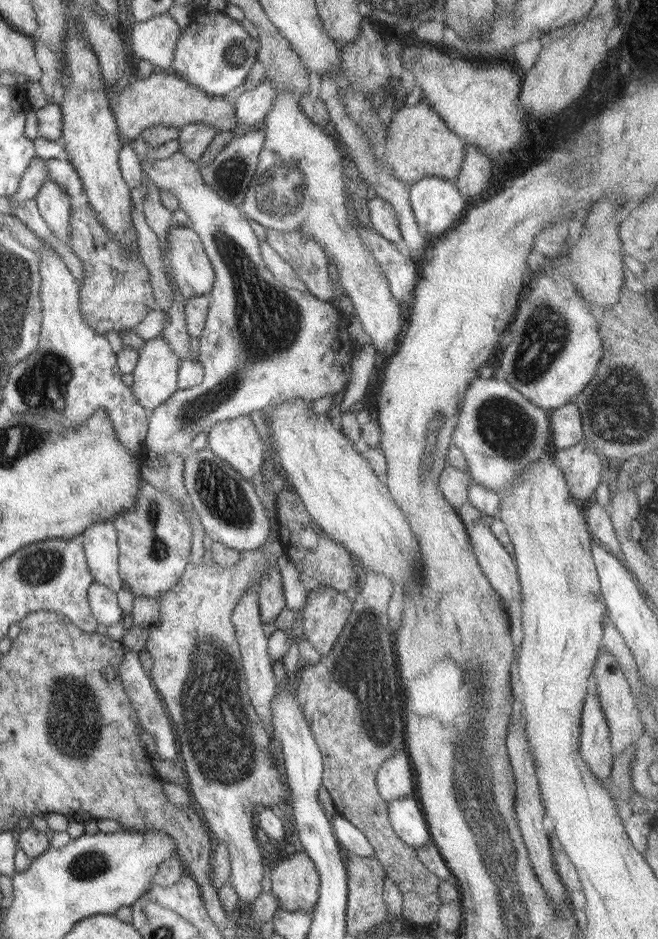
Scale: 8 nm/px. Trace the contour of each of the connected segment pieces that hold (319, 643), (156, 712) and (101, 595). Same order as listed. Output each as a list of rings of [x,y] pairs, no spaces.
[[[333,588],[310,590],[303,608],[303,638],[308,639],[320,655],[328,654],[346,626],[352,607],[353,601],[347,593]]]
[[[126,651],[122,655],[122,661],[120,661],[120,665],[116,668],[116,676],[120,678],[122,688],[124,688],[127,698],[130,700],[131,706],[136,708],[143,730],[152,734],[156,739],[156,754],[154,757],[161,758],[162,760],[176,761],[178,752],[180,752],[175,739],[177,736],[176,729],[173,726],[173,722],[169,717],[160,693],[158,693],[158,689],[153,685],[148,672],[142,667],[137,652]]]
[[[92,582],[92,586],[88,588],[88,603],[90,603],[91,611],[97,621],[106,627],[118,624],[120,620],[128,619],[120,607],[116,595],[117,592],[98,582]]]

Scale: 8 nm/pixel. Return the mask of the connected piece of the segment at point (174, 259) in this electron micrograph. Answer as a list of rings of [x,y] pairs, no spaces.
[[[190,226],[171,229],[168,235],[168,248],[166,252],[161,252],[162,262],[164,262],[166,276],[170,280],[171,286],[177,288],[177,292],[182,293],[187,299],[208,295],[213,289],[215,282],[214,269],[212,263],[204,250],[201,238],[191,230]]]

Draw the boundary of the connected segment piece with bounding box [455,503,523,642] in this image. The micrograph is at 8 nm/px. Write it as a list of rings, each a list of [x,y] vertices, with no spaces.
[[[466,503],[455,507],[455,509],[461,516],[468,536],[470,536],[470,542],[474,546],[474,555],[476,556],[478,565],[481,567],[488,581],[492,583],[492,587],[498,591],[500,599],[504,601],[504,606],[507,606],[504,609],[508,611],[508,617],[512,620],[512,639],[520,642],[522,640],[522,630],[520,630],[520,618],[522,618],[523,613],[521,608],[522,596],[520,578],[513,556],[494,536],[487,523],[487,519],[474,505]]]

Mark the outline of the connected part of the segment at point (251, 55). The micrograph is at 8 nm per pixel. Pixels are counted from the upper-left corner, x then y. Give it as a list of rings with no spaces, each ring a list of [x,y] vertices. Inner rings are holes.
[[[209,5],[195,8],[190,23],[181,30],[170,71],[206,94],[233,97],[233,91],[245,82],[252,69],[251,64],[258,58],[254,38],[244,30],[240,21]]]

